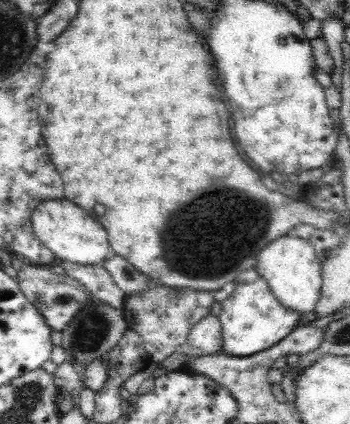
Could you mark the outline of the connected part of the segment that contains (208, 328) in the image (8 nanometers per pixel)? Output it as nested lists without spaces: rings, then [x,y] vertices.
[[[209,314],[192,327],[179,351],[187,356],[222,355],[222,336],[219,317]]]

